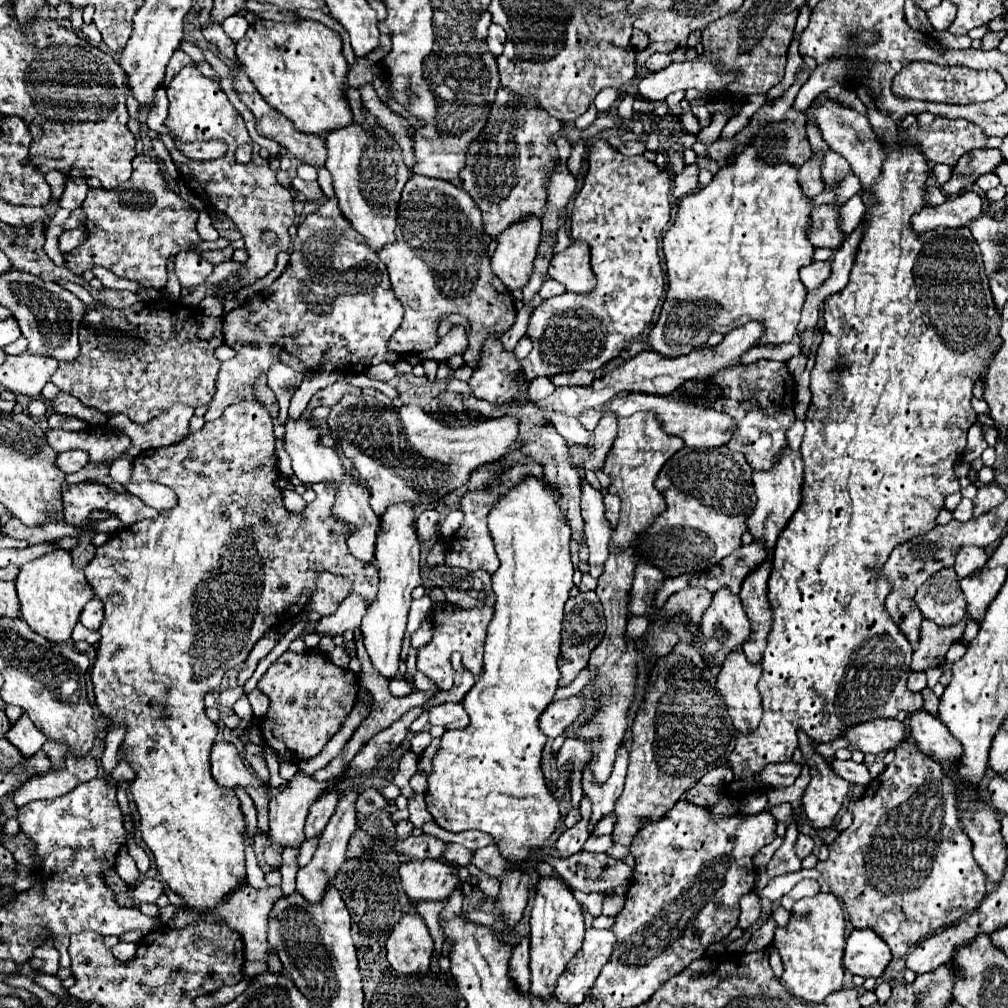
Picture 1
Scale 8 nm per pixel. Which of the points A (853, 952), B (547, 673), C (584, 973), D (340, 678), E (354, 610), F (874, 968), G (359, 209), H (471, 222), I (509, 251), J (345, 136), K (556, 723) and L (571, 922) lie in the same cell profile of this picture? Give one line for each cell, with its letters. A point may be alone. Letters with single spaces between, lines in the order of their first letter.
A F
B
C
D
E
G J
H
I
K
L

